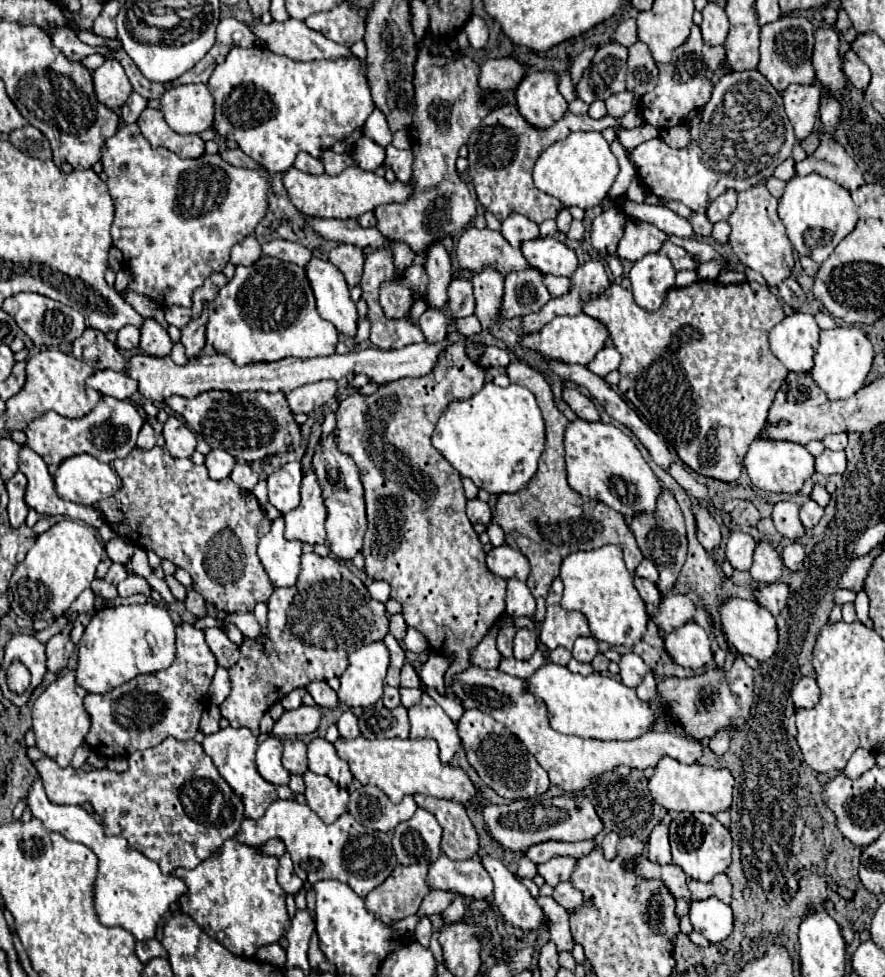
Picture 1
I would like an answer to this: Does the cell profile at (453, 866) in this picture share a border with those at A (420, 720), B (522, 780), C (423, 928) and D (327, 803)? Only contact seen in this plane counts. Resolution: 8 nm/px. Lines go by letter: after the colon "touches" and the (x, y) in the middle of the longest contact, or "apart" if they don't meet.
A: apart
B: apart
C: apart
D: apart

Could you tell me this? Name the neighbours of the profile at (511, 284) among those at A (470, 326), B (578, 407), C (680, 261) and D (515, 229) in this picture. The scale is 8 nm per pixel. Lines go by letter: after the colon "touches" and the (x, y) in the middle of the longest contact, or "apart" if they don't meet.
A: apart
B: apart
C: apart
D: apart

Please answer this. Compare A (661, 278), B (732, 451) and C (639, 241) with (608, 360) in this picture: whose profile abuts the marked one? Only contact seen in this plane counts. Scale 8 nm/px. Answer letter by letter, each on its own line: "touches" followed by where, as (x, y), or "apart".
A: apart
B: touches (620, 355)
C: apart

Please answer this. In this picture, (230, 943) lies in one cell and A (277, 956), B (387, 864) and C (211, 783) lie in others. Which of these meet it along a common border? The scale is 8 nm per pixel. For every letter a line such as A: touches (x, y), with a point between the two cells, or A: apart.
A: touches (264, 946)
B: touches (246, 844)
C: touches (205, 859)

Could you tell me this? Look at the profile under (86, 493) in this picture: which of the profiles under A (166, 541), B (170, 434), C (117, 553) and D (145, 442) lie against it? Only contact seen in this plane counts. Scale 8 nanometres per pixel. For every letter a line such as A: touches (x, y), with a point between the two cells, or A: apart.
A: touches (118, 488)
B: apart
C: apart
D: apart

